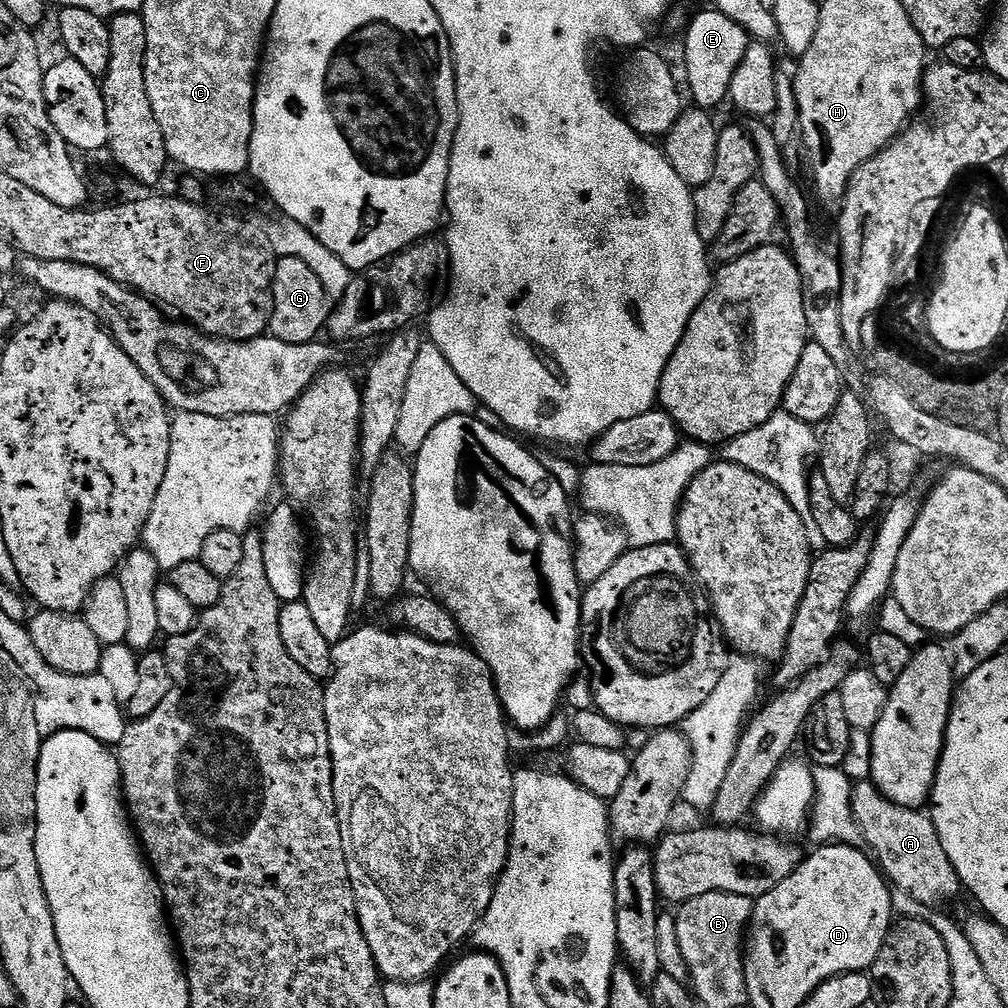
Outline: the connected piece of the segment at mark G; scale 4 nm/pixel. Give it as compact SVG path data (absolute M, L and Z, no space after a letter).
M290 254L275 261L270 272L270 315L268 332L274 339L288 343L310 343L320 336L328 327L328 317L332 315L333 305L322 286L318 282L318 274L302 262L302 258L294 258Z

